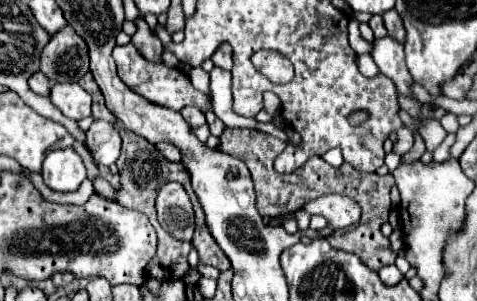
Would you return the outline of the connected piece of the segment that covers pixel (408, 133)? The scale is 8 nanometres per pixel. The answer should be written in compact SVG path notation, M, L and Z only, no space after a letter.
M406 126L398 132L398 144L394 144L394 152L398 154L404 154L412 148L414 144L414 136L412 136L412 130L408 130Z

